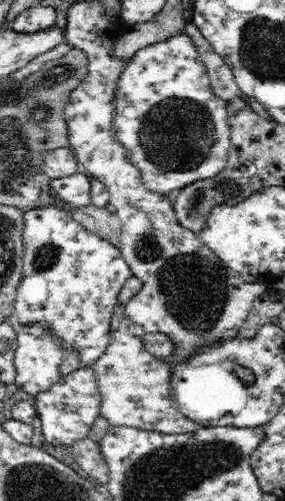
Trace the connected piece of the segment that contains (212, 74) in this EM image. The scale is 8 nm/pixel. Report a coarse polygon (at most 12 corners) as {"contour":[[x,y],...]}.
{"contour":[[193,22],[186,26],[213,93],[225,100],[240,93],[231,66]]}

